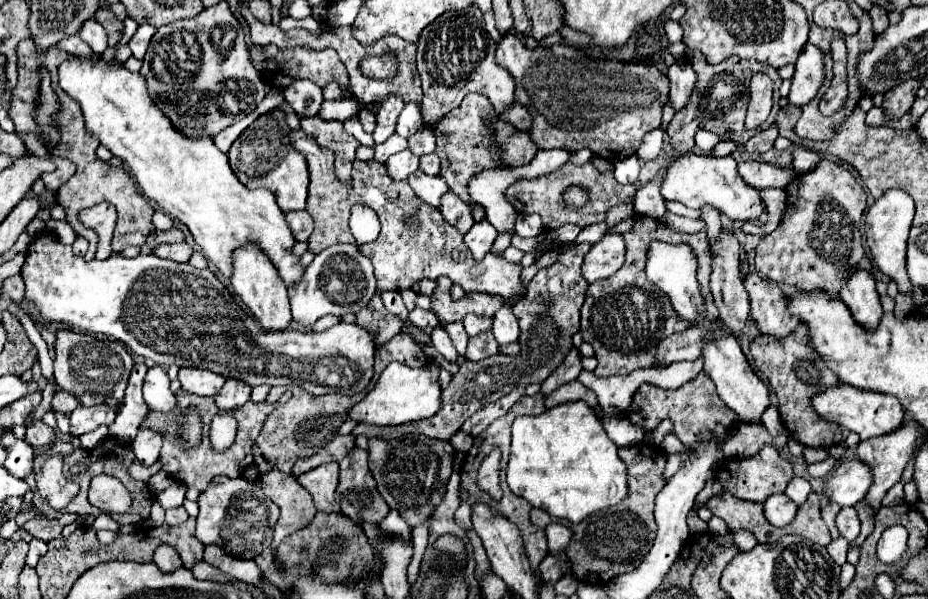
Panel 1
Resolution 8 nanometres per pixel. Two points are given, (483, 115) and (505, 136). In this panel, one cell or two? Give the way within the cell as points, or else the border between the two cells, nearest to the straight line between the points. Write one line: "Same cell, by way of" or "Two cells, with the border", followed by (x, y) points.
Two cells, with the border (499, 118), (492, 125), (494, 141), (503, 150), (503, 161), (507, 166)

